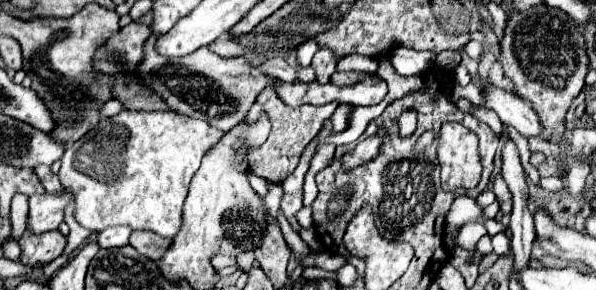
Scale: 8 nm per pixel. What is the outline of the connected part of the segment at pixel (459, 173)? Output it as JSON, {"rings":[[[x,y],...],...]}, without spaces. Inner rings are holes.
{"rings":[[[444,123],[438,135],[438,161],[442,167],[442,189],[452,193],[454,189],[472,189],[478,185],[482,165],[478,152],[478,137],[460,123]]]}

